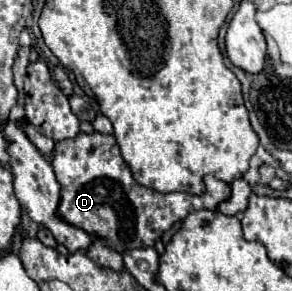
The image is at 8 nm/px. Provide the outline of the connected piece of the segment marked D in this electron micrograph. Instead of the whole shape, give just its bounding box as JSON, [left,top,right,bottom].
[51,133,231,253]

